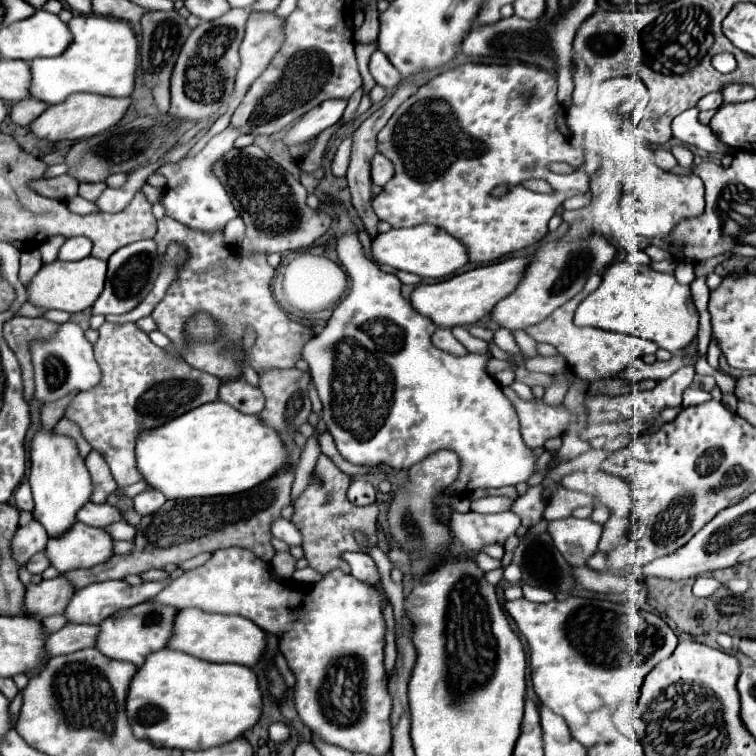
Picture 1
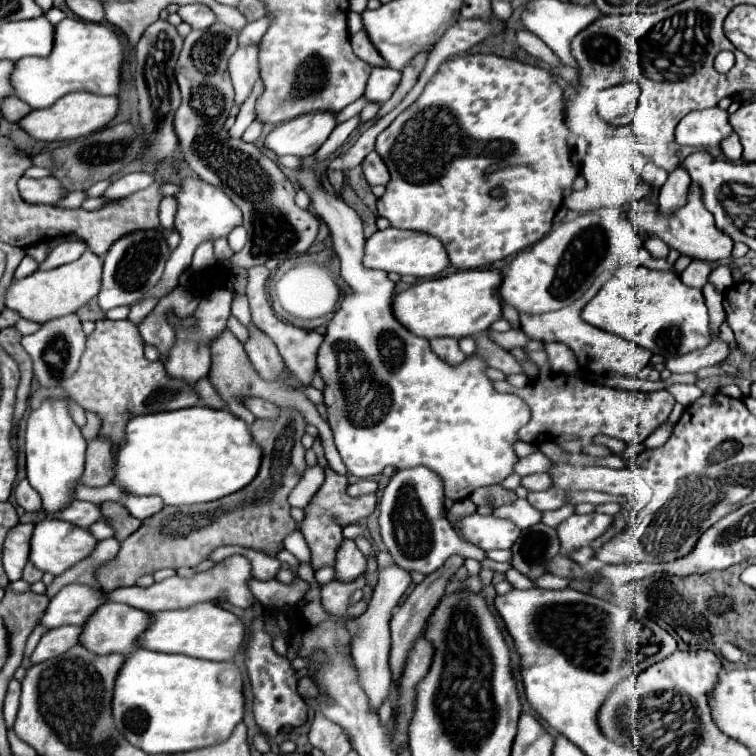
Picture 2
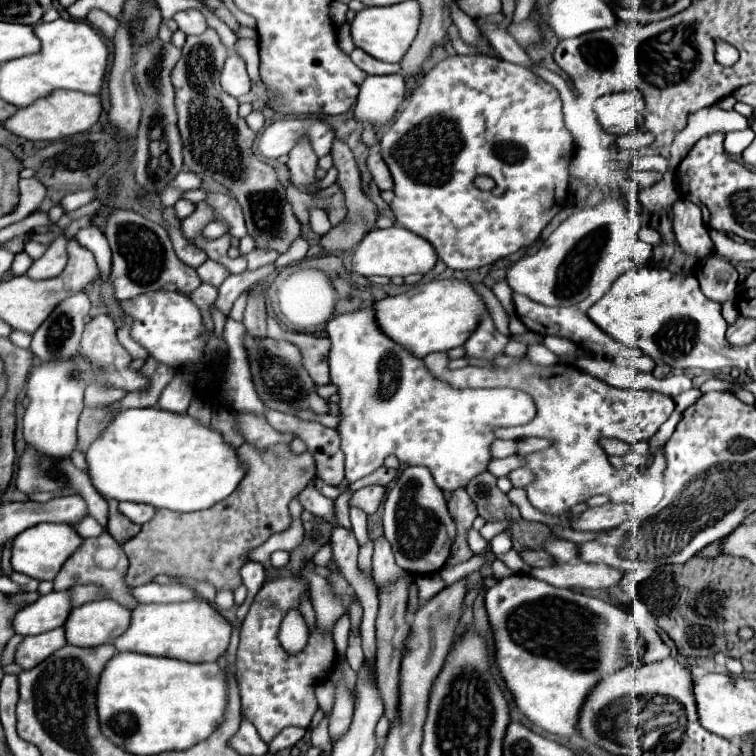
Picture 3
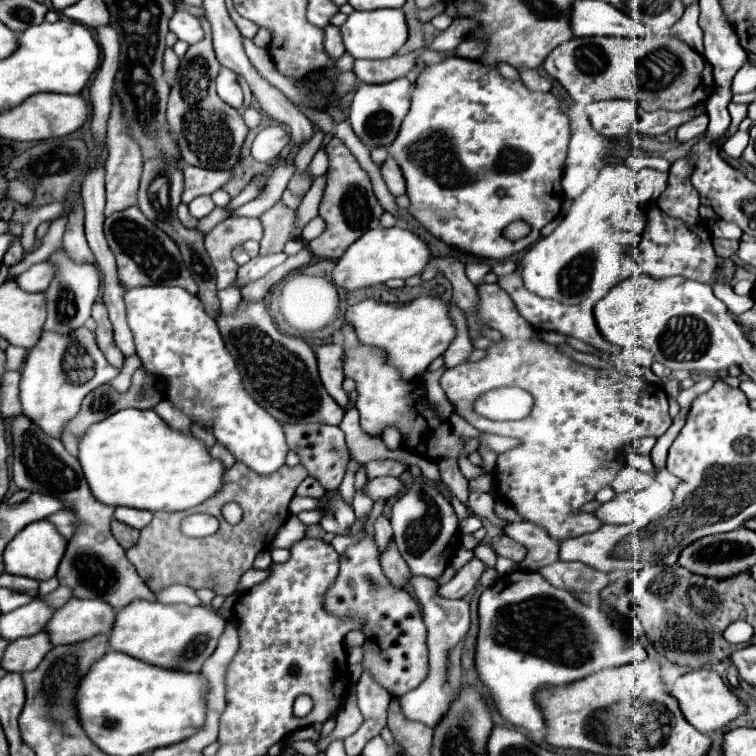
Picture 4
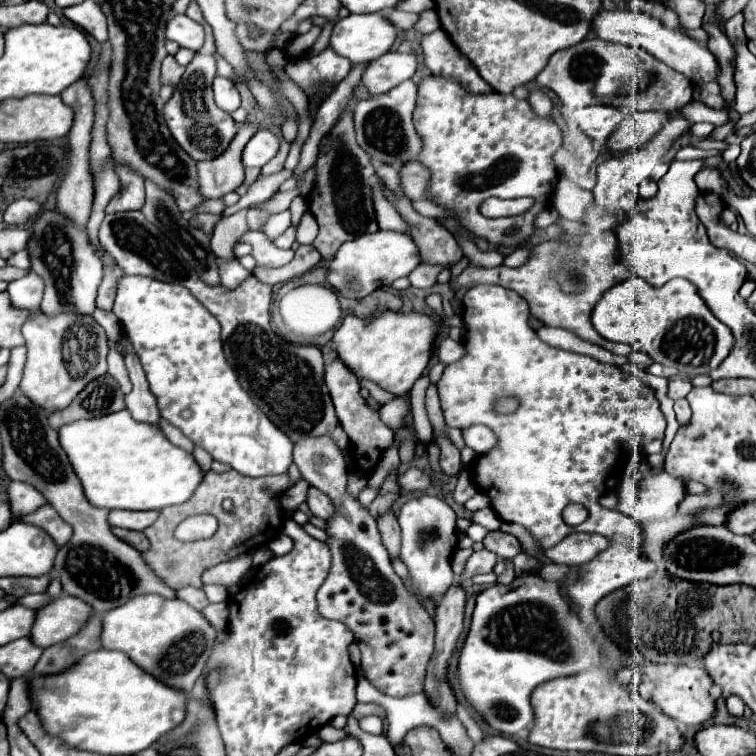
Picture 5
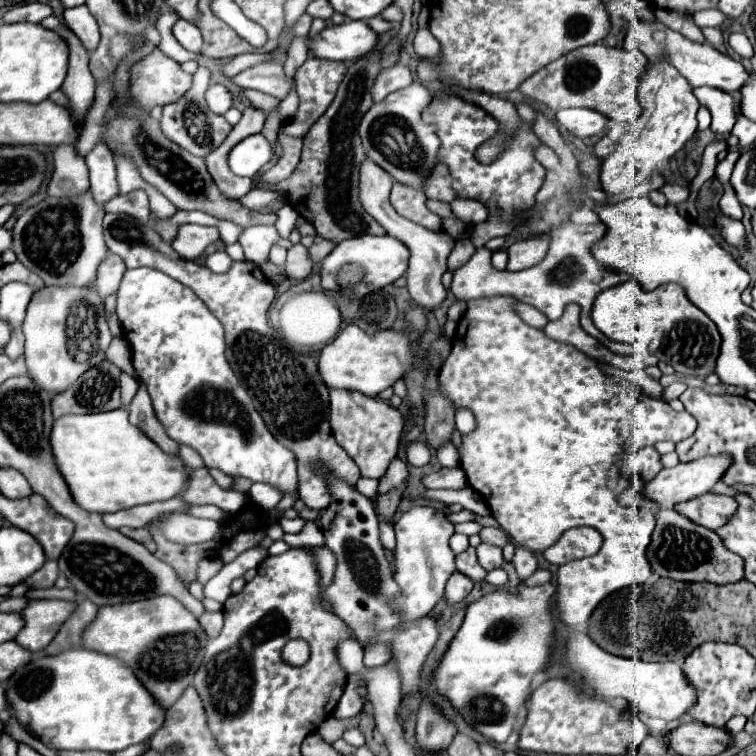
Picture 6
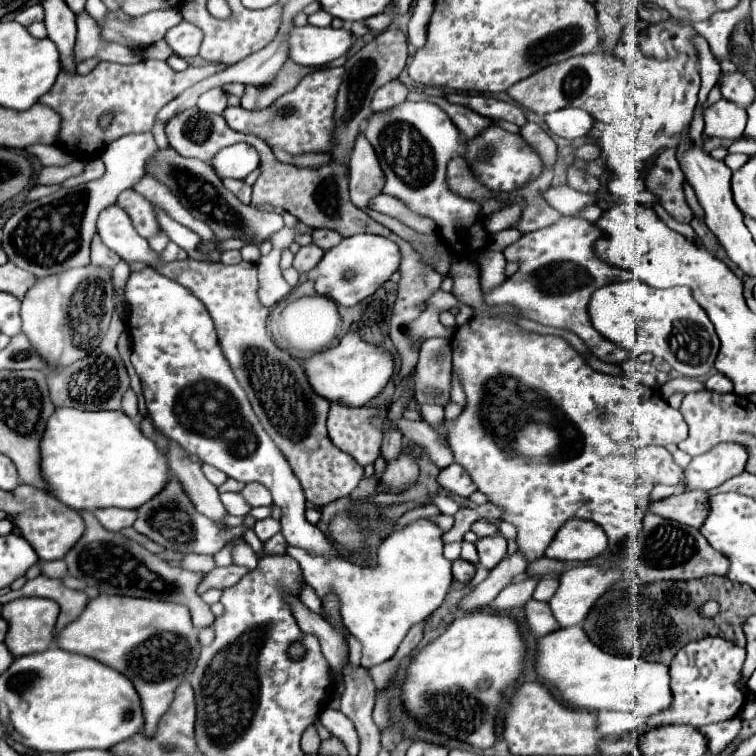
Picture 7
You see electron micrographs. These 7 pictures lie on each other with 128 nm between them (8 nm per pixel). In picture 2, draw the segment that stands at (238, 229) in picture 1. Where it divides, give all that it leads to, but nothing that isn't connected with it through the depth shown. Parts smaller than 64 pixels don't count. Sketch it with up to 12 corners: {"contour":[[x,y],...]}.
{"contour":[[236,226],[228,234],[232,252],[238,252],[246,244],[244,226]]}

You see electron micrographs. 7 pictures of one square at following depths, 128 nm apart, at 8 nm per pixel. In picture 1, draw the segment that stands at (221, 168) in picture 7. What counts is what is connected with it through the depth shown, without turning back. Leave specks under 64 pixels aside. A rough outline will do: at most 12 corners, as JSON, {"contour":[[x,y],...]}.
{"contour":[[326,100],[306,112],[284,138],[288,146],[306,144],[334,126],[346,100]]}

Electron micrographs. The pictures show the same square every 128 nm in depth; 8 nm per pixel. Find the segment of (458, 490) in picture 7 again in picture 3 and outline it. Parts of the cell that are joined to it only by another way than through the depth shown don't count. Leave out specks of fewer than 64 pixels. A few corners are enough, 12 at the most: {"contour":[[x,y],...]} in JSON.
{"contour":[[366,486],[352,494],[348,506],[374,514],[384,486]]}

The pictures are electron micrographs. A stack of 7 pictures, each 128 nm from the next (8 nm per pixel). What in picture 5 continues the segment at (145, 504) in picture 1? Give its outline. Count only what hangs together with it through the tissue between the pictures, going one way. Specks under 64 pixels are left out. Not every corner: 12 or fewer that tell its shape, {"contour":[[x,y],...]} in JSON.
{"contour":[[110,510],[110,526],[144,530],[156,518],[148,512]]}

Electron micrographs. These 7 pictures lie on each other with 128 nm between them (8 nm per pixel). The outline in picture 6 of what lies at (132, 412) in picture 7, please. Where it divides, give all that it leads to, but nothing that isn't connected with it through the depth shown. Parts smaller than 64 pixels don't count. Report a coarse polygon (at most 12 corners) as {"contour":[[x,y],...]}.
{"contour":[[120,374],[122,404],[128,406],[138,384],[130,374]]}

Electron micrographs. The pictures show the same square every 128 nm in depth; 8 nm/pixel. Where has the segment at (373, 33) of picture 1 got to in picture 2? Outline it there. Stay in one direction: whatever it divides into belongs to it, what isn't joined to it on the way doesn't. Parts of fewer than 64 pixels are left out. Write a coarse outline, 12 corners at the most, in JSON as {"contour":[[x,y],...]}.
{"contour":[[362,28],[350,38],[354,54],[370,66],[386,66]]}

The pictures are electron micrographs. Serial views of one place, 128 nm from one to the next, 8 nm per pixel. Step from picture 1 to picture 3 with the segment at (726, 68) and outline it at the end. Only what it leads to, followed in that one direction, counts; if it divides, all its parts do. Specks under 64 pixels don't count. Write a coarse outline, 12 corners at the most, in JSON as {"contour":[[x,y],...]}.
{"contour":[[716,42],[715,59],[733,66],[738,50],[726,42]]}

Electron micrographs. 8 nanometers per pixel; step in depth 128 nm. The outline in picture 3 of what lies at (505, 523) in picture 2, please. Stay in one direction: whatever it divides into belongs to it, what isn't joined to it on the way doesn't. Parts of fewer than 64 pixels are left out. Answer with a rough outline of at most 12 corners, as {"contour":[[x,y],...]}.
{"contour":[[500,532],[490,540],[496,554],[504,554],[512,548],[508,532]]}

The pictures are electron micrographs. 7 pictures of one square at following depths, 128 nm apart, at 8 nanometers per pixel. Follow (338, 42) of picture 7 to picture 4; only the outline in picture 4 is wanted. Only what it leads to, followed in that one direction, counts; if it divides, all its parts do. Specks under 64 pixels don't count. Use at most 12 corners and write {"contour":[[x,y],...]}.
{"contour":[[396,8],[352,12],[340,26],[354,58],[384,60],[408,38]]}

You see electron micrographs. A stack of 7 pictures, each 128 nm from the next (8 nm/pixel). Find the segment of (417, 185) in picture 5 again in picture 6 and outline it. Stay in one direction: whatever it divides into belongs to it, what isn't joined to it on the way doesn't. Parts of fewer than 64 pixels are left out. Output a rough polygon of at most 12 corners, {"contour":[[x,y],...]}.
{"contour":[[436,164],[424,180],[426,198],[452,202],[456,192],[444,164]]}

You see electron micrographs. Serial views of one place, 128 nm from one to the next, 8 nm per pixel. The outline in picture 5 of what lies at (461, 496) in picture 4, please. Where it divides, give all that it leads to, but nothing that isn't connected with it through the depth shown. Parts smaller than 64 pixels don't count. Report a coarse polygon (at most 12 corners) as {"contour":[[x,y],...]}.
{"contour":[[446,436],[434,438],[440,446],[444,474],[456,476],[462,468],[458,448]]}

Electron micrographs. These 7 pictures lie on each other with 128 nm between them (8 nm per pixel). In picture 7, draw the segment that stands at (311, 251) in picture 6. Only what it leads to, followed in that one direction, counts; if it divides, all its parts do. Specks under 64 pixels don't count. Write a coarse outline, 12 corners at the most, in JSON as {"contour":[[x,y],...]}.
{"contour":[[314,230],[314,242],[326,252],[340,244],[334,230]]}

